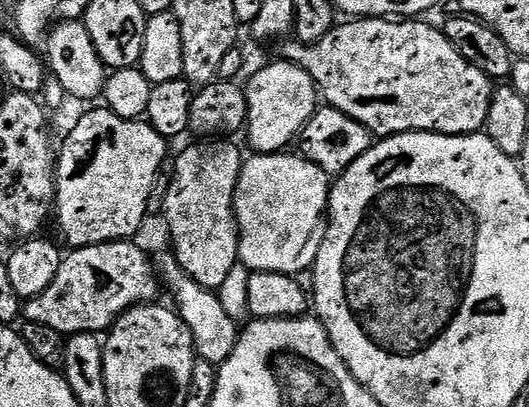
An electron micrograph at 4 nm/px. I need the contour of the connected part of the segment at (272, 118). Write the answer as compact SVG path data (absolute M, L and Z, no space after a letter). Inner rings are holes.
M277 61L262 67L250 79L250 84L245 84L246 100L248 101L248 117L244 128L244 136L250 142L250 151L260 155L276 155L287 150L286 147L295 142L302 134L304 125L312 118L320 106L320 92L314 79L302 67L289 61Z

